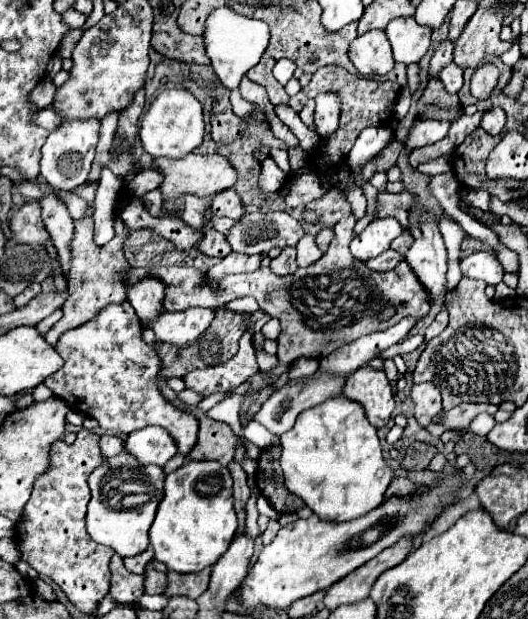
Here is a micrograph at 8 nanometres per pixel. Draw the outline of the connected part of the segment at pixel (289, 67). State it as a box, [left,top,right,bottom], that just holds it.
[272,59,296,85]

